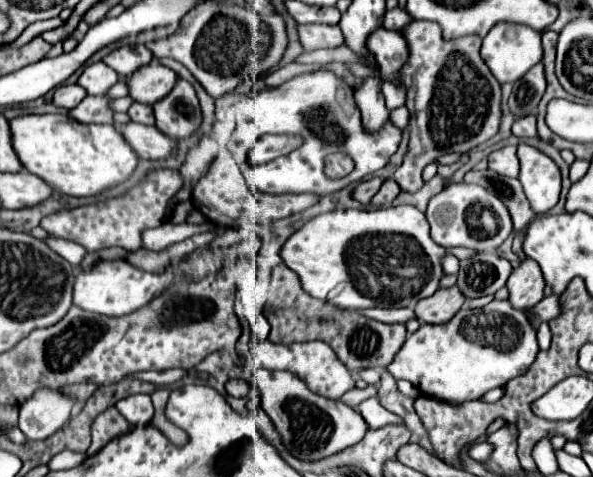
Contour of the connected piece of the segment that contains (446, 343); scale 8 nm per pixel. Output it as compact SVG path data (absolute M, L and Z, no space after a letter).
M493 299L481 309L459 309L447 323L421 325L407 337L387 371L395 379L411 381L427 397L463 405L525 373L538 352L537 331L527 315L513 309L507 301Z

